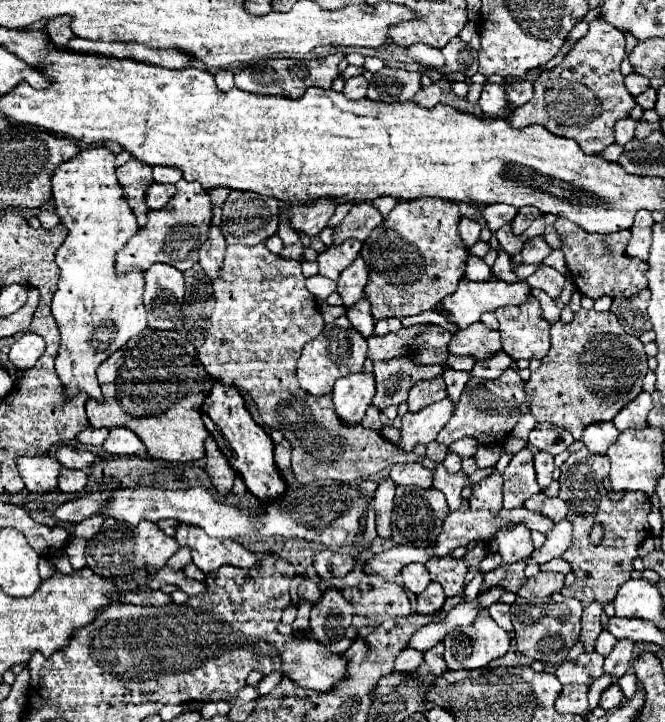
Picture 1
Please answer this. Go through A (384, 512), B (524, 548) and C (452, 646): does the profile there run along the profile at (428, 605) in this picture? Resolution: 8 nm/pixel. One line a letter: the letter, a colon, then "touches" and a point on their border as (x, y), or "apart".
A: apart
B: apart
C: apart

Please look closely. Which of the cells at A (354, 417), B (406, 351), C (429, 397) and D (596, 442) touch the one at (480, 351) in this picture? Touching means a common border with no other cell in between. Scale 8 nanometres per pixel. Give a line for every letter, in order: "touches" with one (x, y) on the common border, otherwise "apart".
A: apart
B: touches (448, 344)
C: apart
D: apart

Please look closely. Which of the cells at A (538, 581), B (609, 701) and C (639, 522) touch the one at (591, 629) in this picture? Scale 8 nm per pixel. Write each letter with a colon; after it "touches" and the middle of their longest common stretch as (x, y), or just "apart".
A: apart
B: apart
C: touches (594, 601)

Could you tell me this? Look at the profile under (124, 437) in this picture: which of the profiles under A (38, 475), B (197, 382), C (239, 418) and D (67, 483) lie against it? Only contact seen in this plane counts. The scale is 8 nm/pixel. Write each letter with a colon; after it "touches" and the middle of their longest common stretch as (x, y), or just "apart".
A: apart
B: touches (133, 432)
C: apart
D: apart

